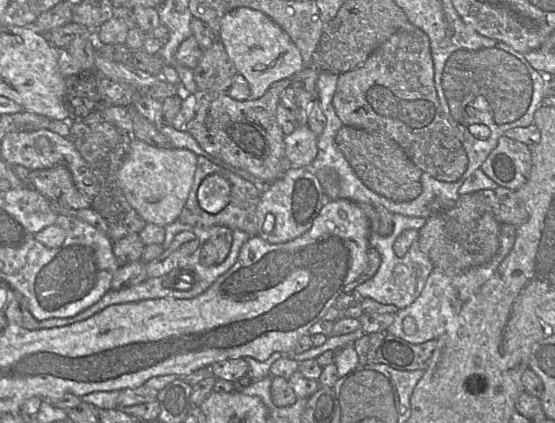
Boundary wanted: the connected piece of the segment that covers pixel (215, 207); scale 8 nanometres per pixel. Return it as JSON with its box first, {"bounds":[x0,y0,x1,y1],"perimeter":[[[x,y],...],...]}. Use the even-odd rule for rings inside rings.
{"bounds":[197,174,231,214],"perimeter":[[[218,174],[207,176],[197,192],[198,203],[210,214],[219,213],[230,201],[231,185],[227,179]]]}

